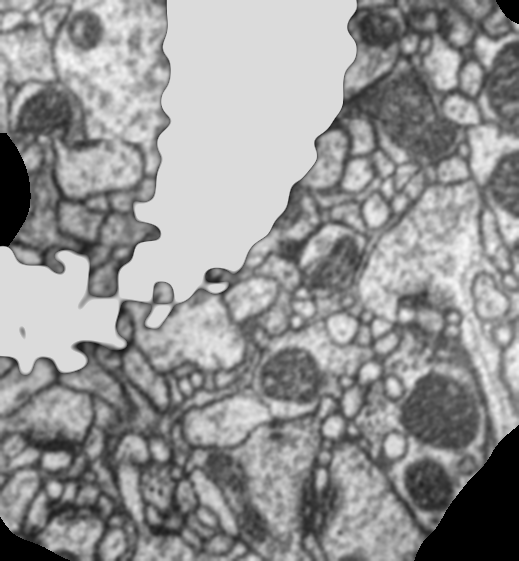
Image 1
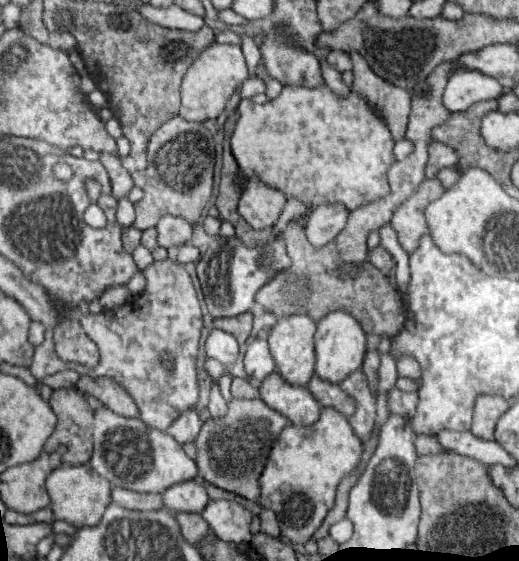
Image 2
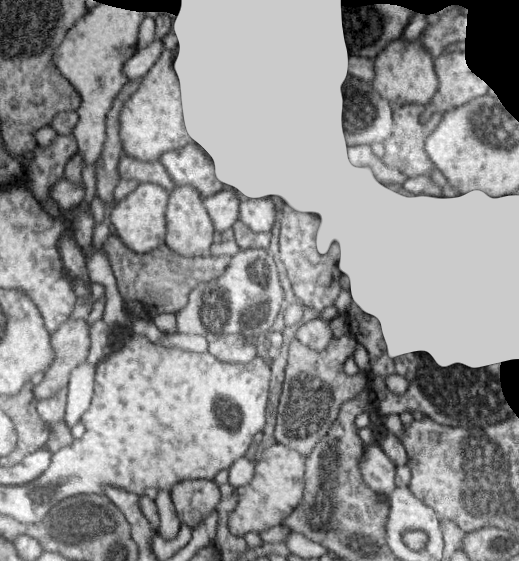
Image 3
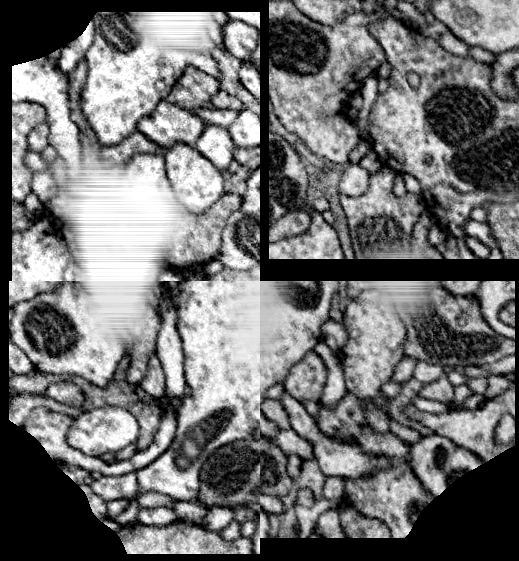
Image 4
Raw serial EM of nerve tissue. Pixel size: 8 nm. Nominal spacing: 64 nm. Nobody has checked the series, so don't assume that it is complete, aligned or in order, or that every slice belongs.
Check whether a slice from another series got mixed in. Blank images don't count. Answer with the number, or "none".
none

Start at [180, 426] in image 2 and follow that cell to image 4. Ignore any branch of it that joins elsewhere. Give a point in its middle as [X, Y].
[241, 40]

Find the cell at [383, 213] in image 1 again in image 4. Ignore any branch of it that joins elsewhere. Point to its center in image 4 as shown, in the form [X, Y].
[247, 131]

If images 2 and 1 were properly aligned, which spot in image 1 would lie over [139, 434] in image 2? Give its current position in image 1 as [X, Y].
[493, 189]

